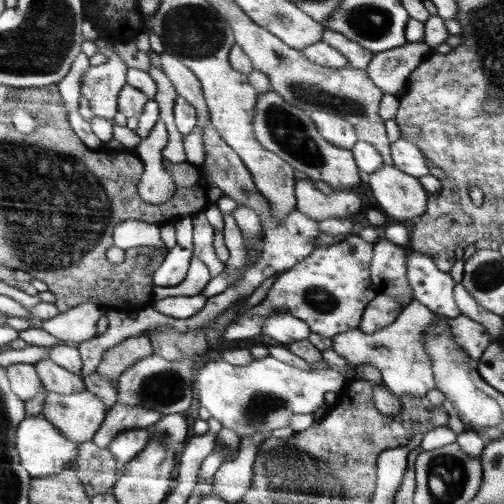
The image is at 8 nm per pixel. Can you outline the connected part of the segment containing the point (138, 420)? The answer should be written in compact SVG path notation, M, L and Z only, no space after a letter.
M115 403L110 407L102 428L91 440L96 446L106 448L112 444L113 438L126 430L147 429L156 425L163 417L162 413L142 406L130 406Z

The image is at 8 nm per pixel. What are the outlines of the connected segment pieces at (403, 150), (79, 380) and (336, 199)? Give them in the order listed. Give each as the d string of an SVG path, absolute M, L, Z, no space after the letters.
M401 137L400 140L391 144L390 150L393 165L398 170L418 179L428 175L427 158L408 140Z
M42 359L34 364L46 391L70 394L86 389L83 378L58 366L53 360Z
M307 178L296 179L295 208L314 221L330 218L353 218L360 212L362 202L354 192L338 192L318 186L319 183Z

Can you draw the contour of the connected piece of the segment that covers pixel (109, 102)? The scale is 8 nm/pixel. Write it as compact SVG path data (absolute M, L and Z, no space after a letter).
M116 53L109 54L104 64L87 68L80 90L81 96L88 99L93 115L112 120L120 90L128 82L128 70L129 66Z

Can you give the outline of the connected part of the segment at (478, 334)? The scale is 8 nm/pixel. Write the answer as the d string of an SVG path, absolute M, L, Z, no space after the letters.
M462 314L450 319L449 327L454 344L474 360L479 360L485 348L492 342L482 324Z

